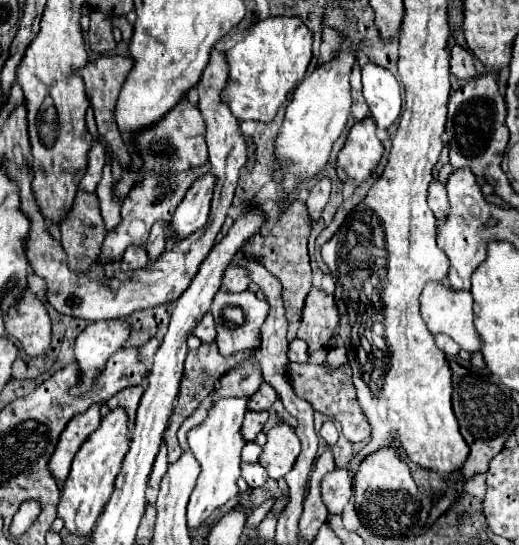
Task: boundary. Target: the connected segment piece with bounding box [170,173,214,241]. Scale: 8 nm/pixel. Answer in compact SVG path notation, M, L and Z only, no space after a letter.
M212 173L194 181L188 193L184 195L184 199L180 201L180 205L176 207L170 219L170 227L176 233L178 241L206 225L210 213L210 201L212 201L212 185L214 185Z

